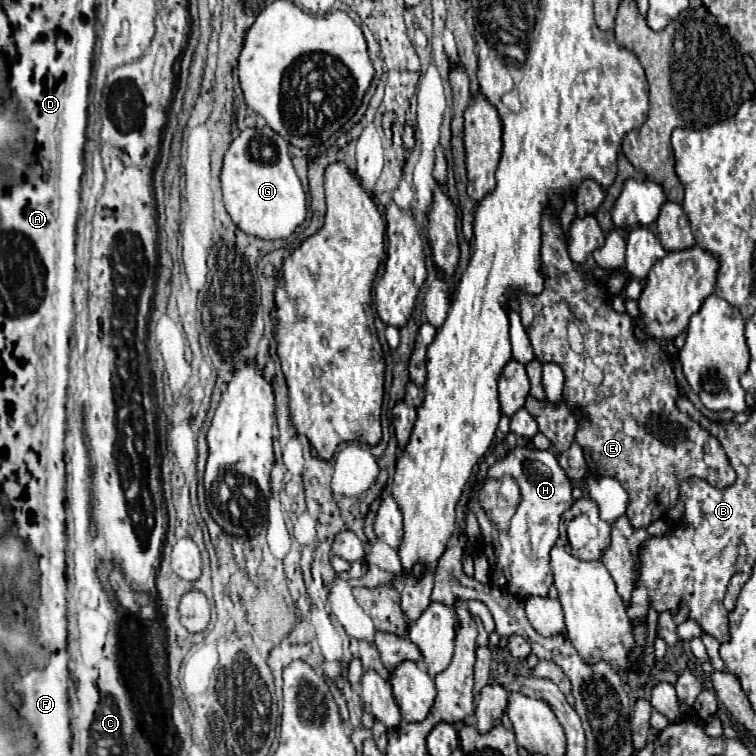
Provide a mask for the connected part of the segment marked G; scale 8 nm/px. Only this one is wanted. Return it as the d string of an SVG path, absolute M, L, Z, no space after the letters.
M247 128L231 142L223 160L223 204L241 230L261 240L287 238L307 218L305 190L295 174L287 148L289 142L281 136L267 130Z

